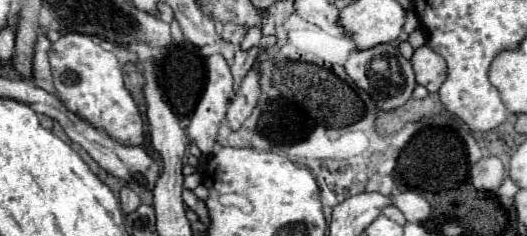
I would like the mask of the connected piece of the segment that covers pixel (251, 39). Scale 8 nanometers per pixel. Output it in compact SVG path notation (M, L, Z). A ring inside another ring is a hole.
M254 26L254 28L248 30L246 38L242 40L242 48L244 48L244 50L246 50L246 48L252 48L252 46L256 46L256 44L260 42L260 38L262 38L262 32L260 32L260 30L262 30L260 26Z

